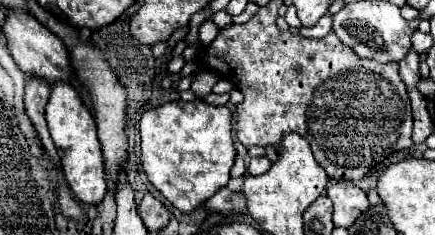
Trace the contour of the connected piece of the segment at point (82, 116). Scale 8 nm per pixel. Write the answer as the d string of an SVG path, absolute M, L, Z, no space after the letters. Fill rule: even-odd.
M70 82L52 84L52 92L46 104L46 122L56 144L64 178L80 202L100 204L106 194L106 176L102 164L102 150L96 134L96 122L76 88Z

